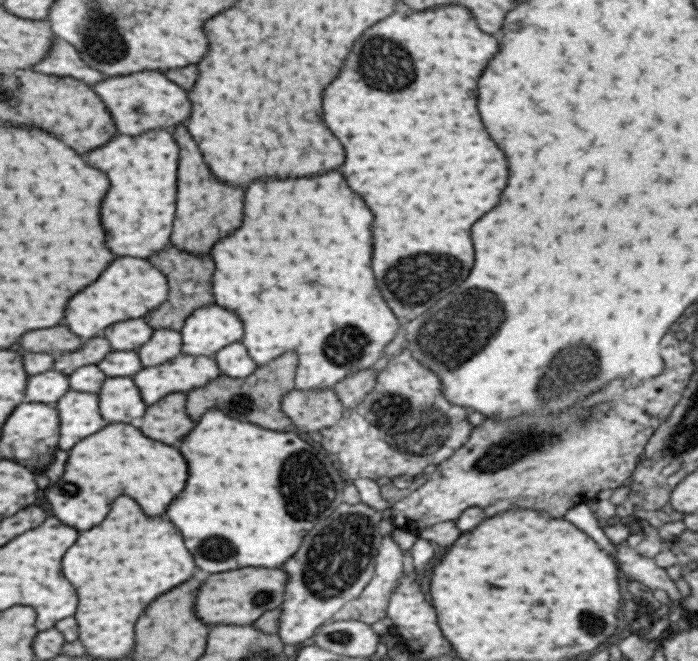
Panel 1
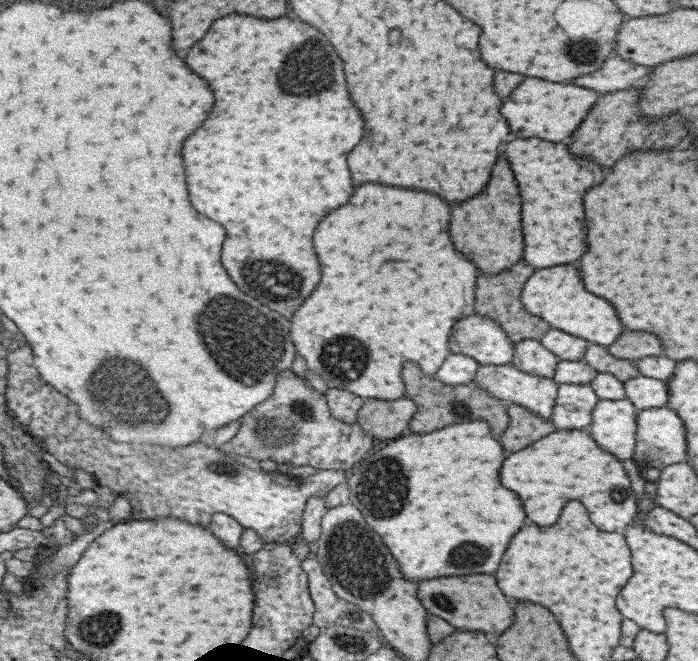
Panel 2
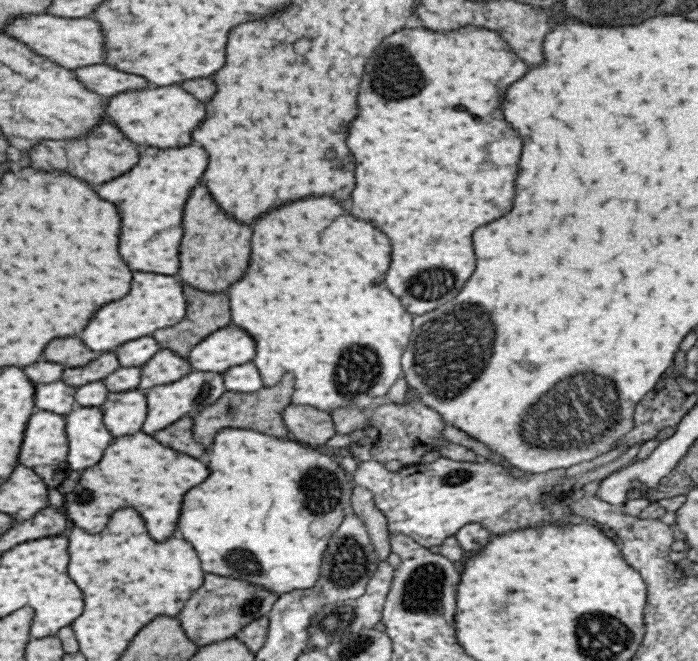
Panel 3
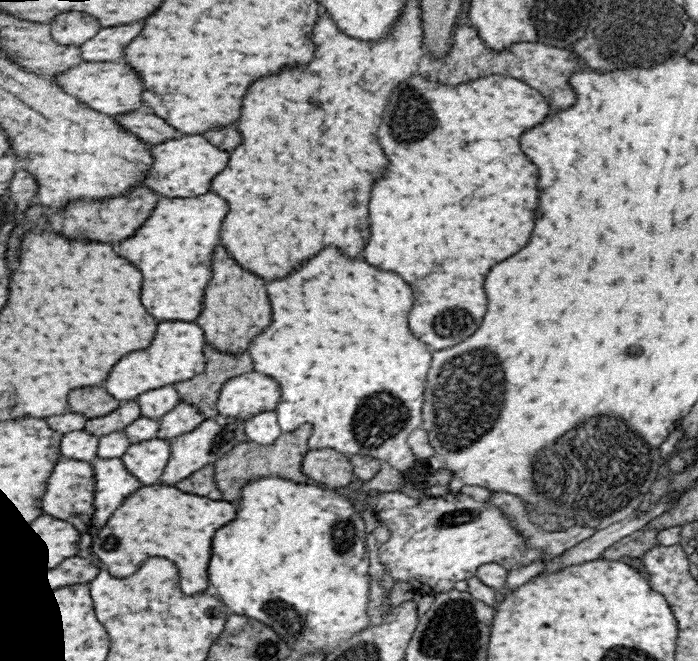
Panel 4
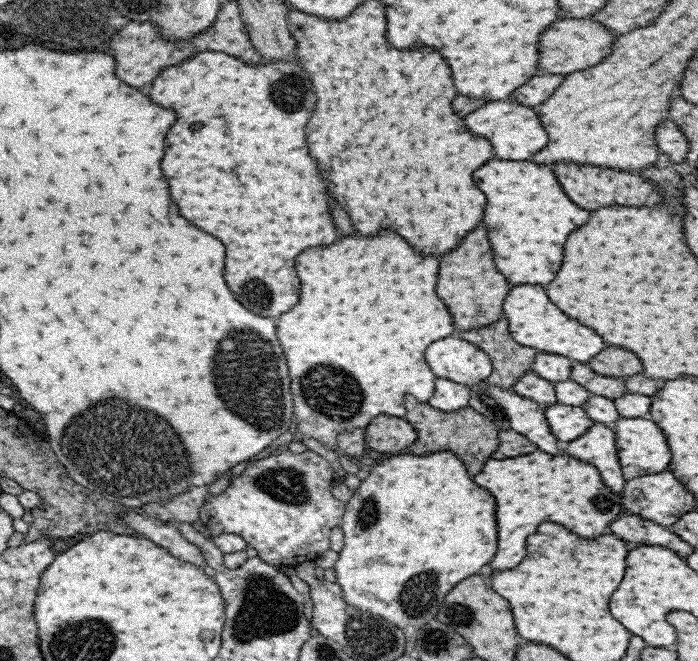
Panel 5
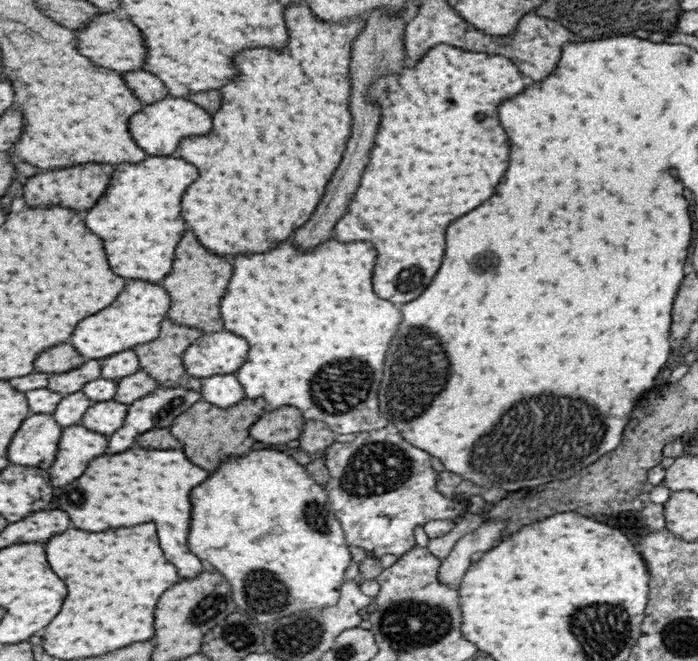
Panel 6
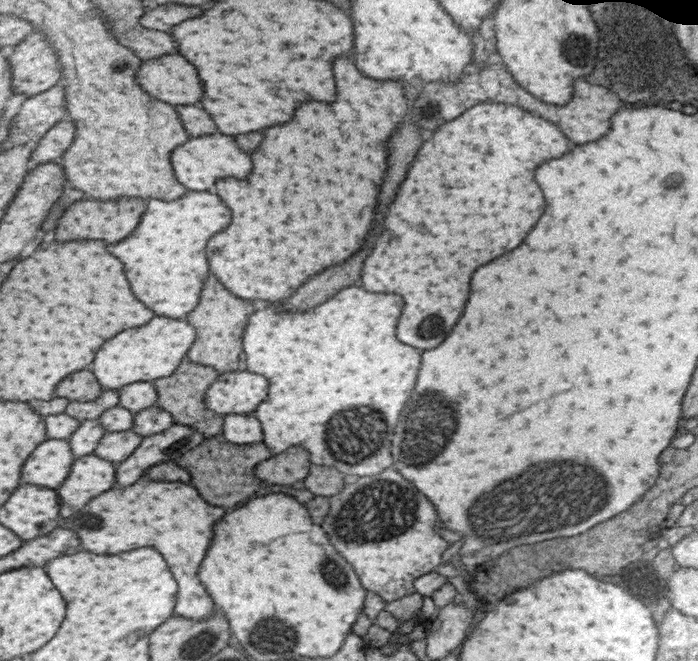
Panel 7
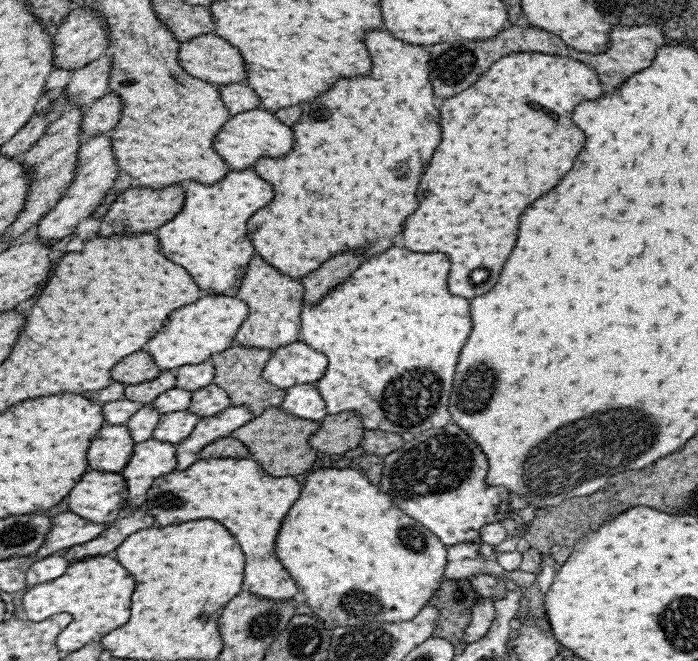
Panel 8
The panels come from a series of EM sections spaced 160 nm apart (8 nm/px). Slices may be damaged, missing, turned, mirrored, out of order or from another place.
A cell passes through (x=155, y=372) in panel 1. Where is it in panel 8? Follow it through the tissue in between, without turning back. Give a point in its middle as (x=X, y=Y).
(x=210, y=429)

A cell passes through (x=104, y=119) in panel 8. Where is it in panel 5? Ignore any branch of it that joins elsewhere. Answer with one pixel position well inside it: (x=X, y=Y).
(x=671, y=142)

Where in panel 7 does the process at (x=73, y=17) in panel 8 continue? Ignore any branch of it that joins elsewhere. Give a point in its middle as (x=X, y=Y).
(x=34, y=68)

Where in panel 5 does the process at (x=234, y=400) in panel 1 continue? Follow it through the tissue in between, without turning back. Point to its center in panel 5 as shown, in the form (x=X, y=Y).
(x=473, y=437)

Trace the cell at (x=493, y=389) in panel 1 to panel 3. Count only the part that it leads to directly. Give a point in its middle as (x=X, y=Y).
(x=579, y=298)

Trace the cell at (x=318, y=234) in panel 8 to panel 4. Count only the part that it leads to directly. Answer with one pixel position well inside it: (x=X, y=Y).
(x=299, y=182)

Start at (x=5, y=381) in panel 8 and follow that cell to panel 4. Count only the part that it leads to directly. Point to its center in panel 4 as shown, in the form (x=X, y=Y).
(x=73, y=309)

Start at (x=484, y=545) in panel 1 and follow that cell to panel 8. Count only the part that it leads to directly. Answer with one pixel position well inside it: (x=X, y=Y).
(x=649, y=591)

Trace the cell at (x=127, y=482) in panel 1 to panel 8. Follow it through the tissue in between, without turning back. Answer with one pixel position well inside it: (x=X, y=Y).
(x=236, y=492)

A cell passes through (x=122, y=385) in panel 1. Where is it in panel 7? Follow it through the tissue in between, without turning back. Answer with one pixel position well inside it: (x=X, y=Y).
(x=115, y=446)

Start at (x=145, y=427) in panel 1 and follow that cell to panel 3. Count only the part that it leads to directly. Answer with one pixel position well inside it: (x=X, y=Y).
(x=178, y=437)

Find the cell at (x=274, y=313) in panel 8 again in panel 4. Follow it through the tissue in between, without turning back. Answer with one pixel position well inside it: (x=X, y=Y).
(x=228, y=326)

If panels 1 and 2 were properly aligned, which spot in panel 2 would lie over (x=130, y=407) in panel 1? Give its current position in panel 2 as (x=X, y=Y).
(x=567, y=407)

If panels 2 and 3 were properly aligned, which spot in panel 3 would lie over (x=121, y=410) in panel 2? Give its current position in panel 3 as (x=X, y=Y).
(x=576, y=410)

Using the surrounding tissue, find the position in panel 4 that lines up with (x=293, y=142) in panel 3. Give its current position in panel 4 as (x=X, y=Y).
(x=304, y=181)

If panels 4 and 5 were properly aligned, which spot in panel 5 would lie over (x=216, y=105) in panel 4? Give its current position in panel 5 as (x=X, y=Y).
(x=490, y=64)

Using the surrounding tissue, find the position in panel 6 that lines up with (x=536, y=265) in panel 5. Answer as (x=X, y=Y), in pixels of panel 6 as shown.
(x=129, y=255)

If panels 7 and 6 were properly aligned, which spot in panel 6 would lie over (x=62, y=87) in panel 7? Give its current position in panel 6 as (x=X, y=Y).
(x=28, y=67)

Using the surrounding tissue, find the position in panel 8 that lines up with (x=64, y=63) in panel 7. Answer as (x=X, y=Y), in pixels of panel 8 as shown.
(x=84, y=46)

